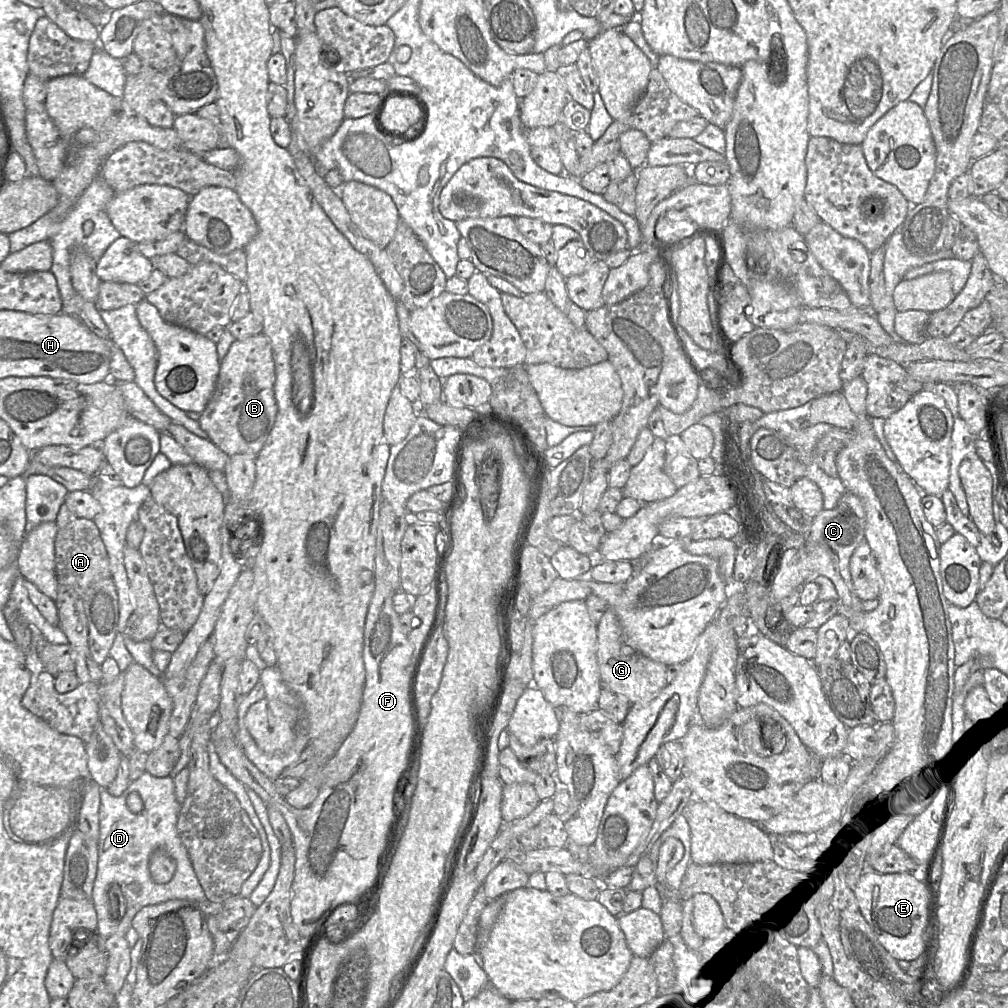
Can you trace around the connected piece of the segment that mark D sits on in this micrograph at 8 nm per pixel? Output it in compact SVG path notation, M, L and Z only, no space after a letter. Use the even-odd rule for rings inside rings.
M144 772L137 780L130 782L127 789L120 796L112 796L107 789L100 788L99 808L99 840L97 873L93 885L92 902L97 914L97 935L105 939L111 935L126 935L132 927L132 919L137 912L145 906L155 905L173 899L193 901L207 900L204 890L195 874L188 852L183 845L177 831L177 820L181 804L175 795L174 780L172 777L156 777ZM131 792L137 792L143 801L143 810L139 813L131 812L126 805L126 798ZM157 848L165 849L176 862L176 871L173 878L165 884L157 884L153 881L149 871L149 858ZM124 879L133 879L133 885L129 885L126 892L122 892L126 902L117 908L117 914L109 911L108 892L112 885L124 883Z

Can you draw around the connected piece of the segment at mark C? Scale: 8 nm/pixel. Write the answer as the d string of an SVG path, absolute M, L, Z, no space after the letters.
M849 491L842 495L835 508L822 510L813 518L804 545L784 552L771 586L773 597L782 600L806 583L815 581L819 576L825 576L835 585L841 604L854 612L863 612L863 601L856 595L852 583L850 558L865 540L865 522L866 514L861 500Z

